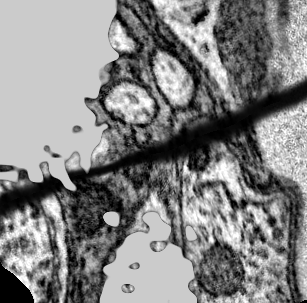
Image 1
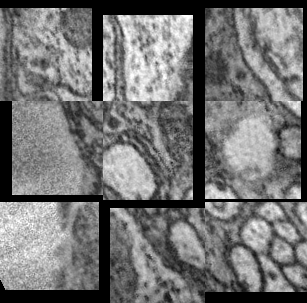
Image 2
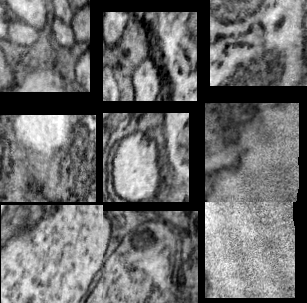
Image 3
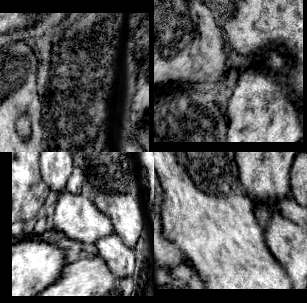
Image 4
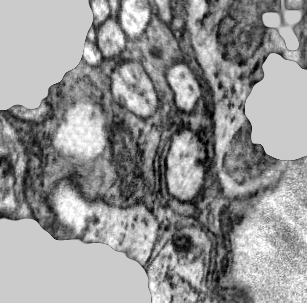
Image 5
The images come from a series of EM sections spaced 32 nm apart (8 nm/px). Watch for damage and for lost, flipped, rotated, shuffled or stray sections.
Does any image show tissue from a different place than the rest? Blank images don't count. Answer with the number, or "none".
4

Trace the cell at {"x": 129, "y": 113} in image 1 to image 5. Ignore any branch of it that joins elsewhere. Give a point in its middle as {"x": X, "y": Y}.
{"x": 132, "y": 88}

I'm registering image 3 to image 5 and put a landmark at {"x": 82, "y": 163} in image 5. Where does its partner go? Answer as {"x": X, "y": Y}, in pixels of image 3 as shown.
{"x": 41, "y": 152}

